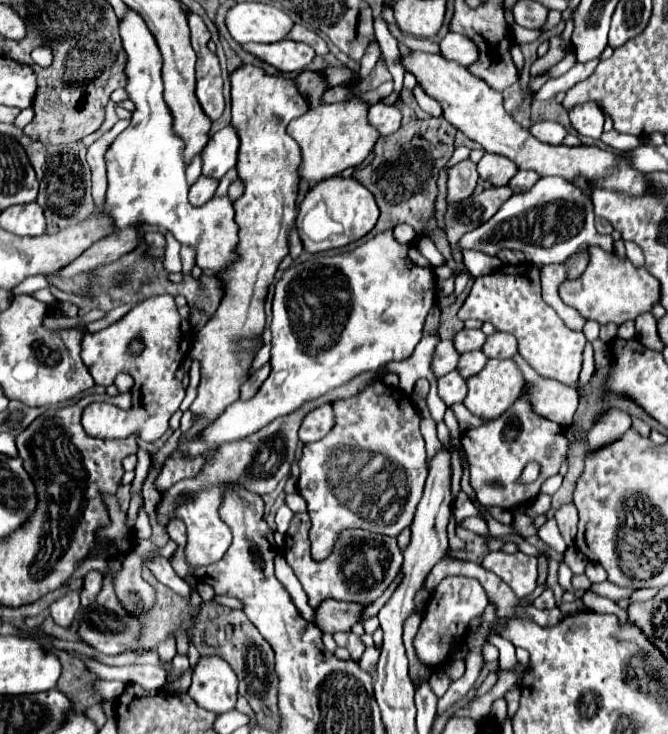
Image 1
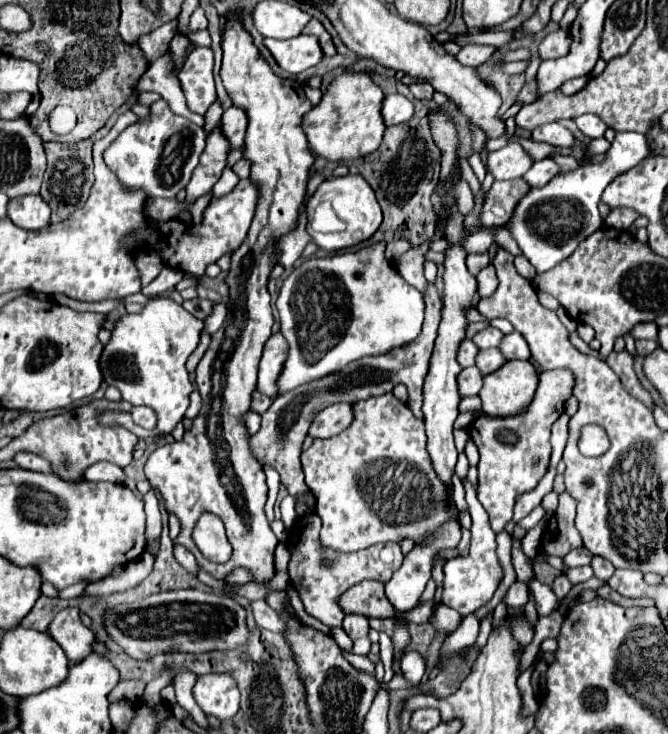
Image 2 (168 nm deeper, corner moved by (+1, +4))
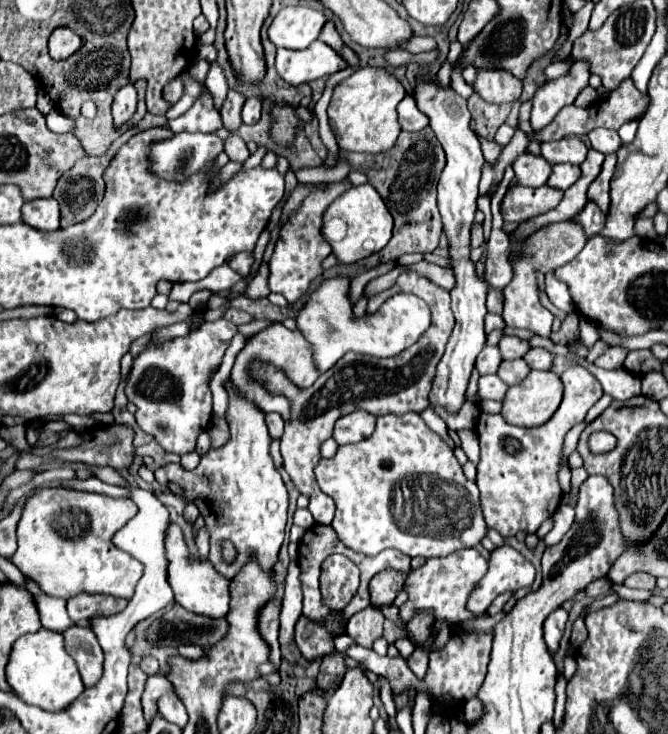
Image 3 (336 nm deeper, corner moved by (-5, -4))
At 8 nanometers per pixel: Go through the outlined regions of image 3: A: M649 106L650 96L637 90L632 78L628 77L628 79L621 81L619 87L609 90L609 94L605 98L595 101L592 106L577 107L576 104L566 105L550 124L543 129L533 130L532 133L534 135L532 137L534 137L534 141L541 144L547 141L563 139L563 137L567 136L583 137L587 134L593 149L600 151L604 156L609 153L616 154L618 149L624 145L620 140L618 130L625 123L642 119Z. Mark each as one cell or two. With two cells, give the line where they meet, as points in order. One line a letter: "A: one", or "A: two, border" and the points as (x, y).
A: two, border (617, 132), (609, 128), (597, 127), (587, 134)

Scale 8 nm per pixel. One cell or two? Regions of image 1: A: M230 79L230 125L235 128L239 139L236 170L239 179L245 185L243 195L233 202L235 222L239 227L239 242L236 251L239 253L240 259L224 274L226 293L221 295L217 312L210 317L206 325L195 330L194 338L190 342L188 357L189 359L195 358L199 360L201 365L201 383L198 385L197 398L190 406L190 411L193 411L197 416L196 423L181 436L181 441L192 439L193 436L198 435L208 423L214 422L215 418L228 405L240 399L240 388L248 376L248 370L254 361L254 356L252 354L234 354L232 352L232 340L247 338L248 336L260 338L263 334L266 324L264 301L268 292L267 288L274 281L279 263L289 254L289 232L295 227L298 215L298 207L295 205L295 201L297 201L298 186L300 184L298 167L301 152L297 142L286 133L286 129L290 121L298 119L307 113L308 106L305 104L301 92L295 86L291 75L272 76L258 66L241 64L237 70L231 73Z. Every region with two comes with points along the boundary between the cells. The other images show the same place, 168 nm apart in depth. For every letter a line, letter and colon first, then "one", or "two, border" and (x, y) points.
A: one

